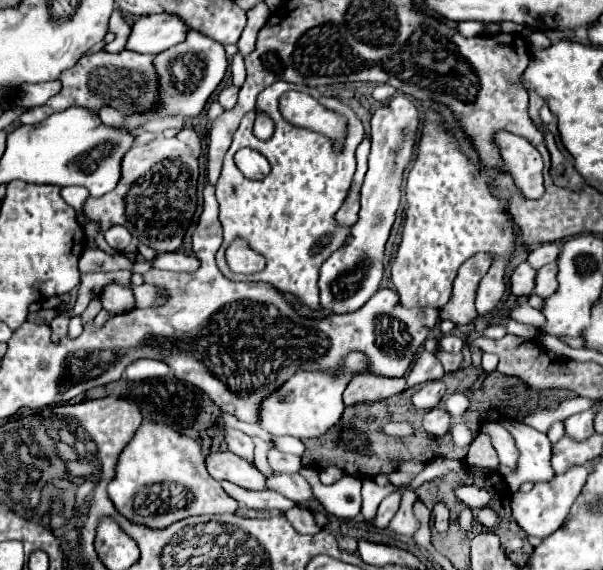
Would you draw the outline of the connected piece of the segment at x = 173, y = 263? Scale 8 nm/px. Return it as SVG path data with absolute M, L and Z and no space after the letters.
M182 251L168 252L153 260L154 268L175 272L193 272L200 266L196 255L187 255Z

